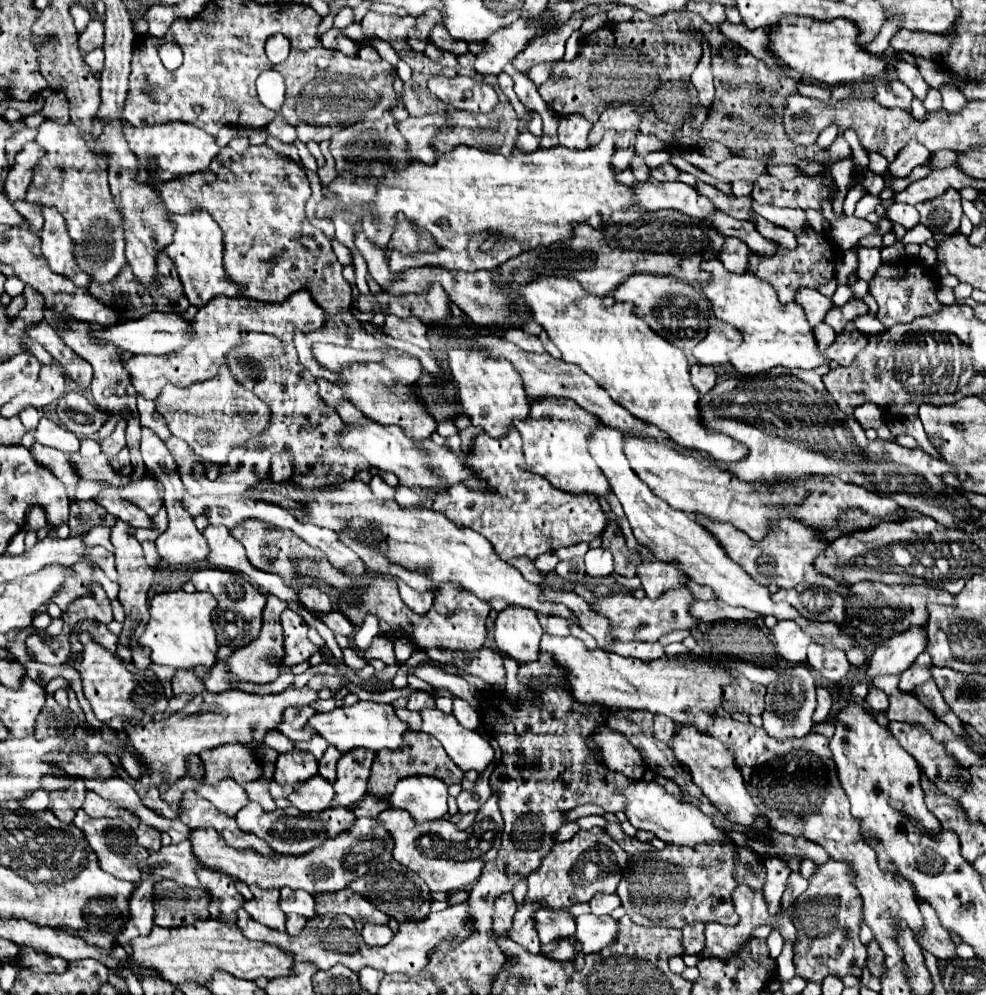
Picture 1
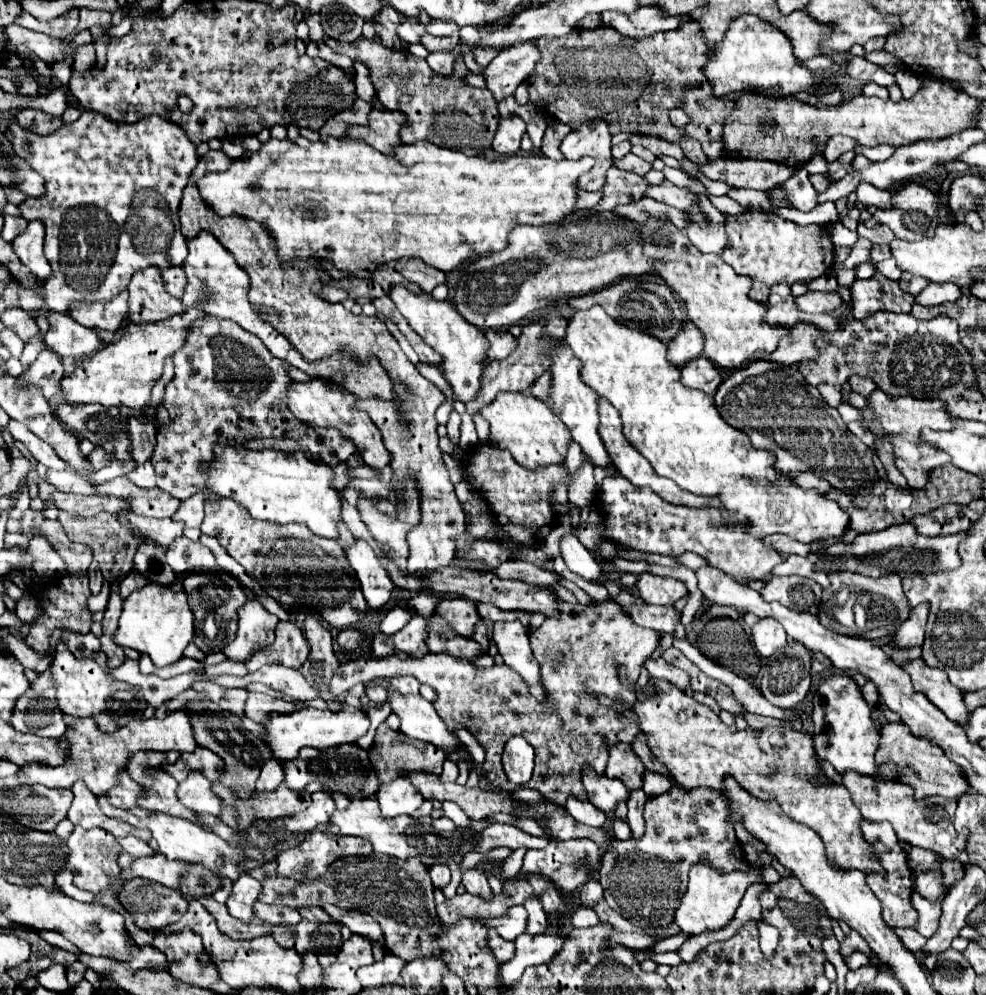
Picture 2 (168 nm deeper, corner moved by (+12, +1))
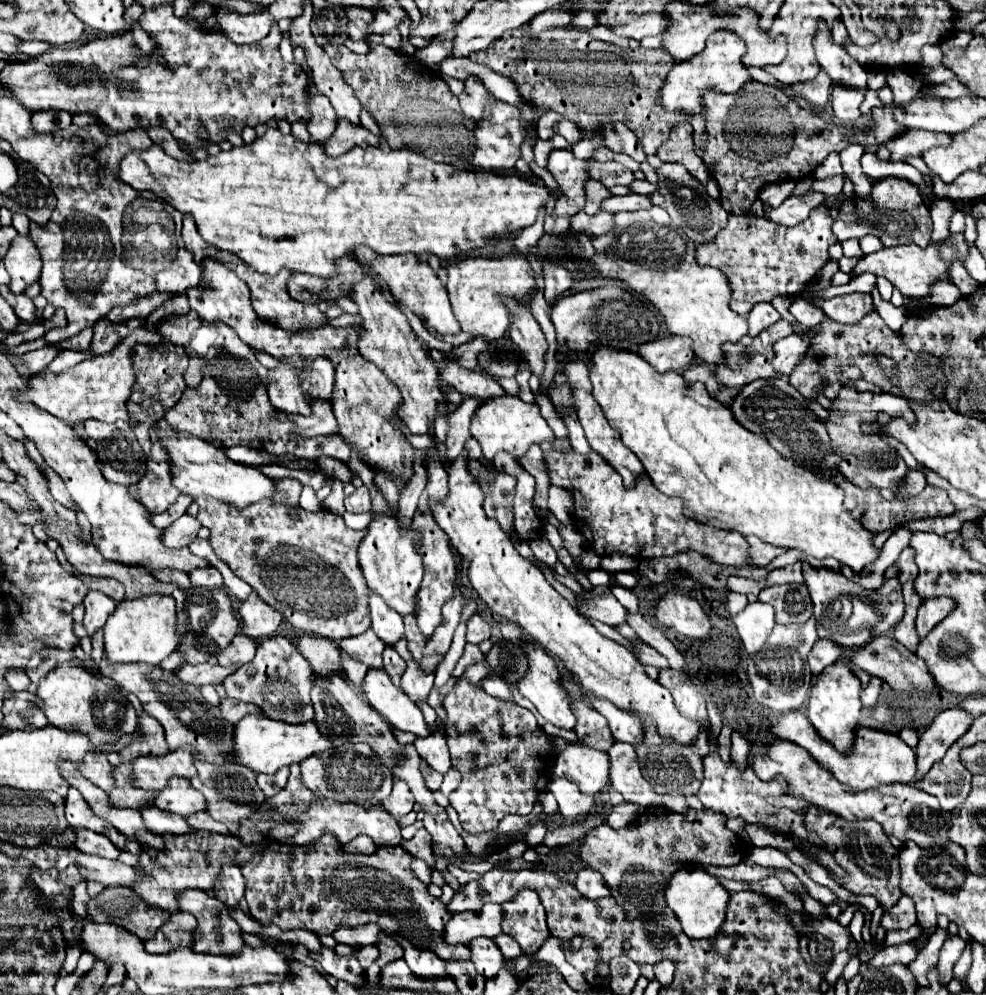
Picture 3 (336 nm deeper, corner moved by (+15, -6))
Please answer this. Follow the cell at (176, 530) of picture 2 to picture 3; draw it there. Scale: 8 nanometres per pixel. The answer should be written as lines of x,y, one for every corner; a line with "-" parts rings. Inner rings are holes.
182,515
168,529
164,529
162,543
166,547
188,547
196,539
198,529
200,529
198,519
194,519
190,515

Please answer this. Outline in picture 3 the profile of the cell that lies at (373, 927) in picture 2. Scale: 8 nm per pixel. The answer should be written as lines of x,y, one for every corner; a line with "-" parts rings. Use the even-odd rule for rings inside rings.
382,935
382,937
380,937
380,943
376,943
376,947
378,947
378,951
380,951
380,955
378,955
378,959
376,959
376,963
378,963
380,967
388,965
390,961
402,959
402,947
400,947
396,941
392,941
388,935

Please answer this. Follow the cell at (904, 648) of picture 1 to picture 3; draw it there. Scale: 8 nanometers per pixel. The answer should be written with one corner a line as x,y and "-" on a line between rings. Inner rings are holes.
936,597
936,599
926,599
920,609
918,609
918,617
916,617
916,633
920,639
924,639
930,629
940,623
954,607
954,601
948,597

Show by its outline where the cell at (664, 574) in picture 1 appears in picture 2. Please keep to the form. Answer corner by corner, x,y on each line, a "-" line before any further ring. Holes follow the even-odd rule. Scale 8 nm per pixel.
641,574
637,590
647,604
657,604
657,606
673,606
677,600
689,594
683,582
673,578
661,578
655,574

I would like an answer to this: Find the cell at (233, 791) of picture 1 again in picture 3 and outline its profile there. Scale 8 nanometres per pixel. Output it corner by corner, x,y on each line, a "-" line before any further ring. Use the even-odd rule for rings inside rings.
172,777
166,789
156,793
154,805
162,811
178,813
178,815
194,815
204,811
204,795
200,795
184,777

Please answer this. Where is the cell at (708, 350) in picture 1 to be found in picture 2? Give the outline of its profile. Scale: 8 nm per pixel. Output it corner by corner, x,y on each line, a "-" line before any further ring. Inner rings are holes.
683,326
667,344
667,360
679,368
701,354
703,354
703,336
695,326

